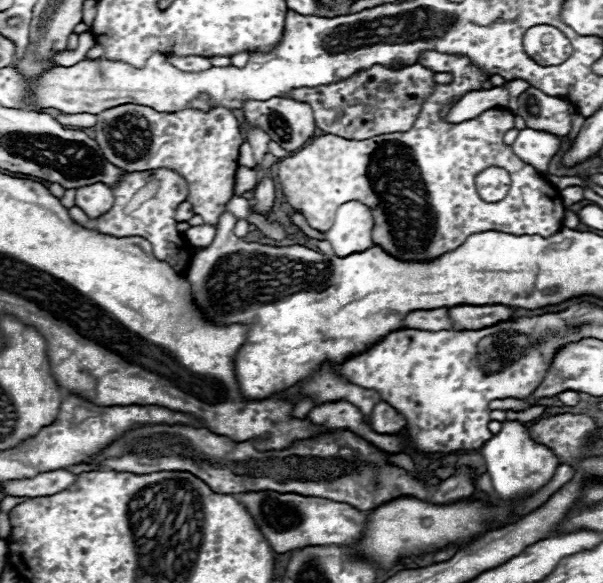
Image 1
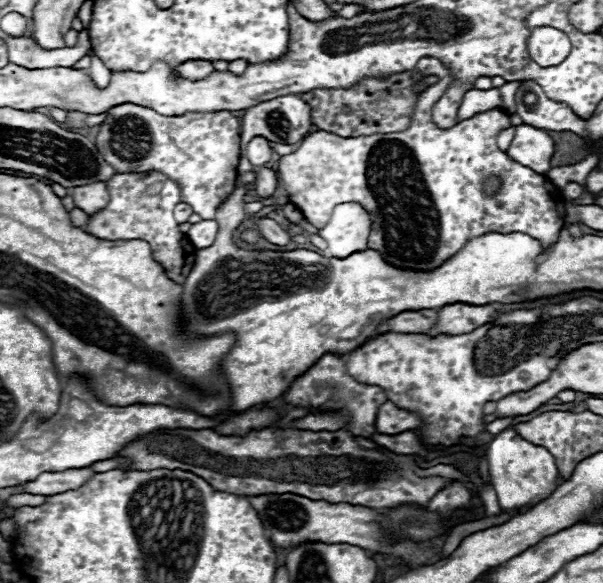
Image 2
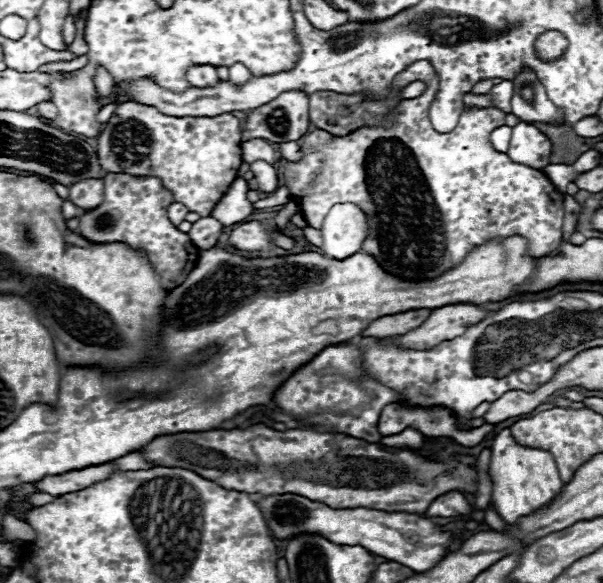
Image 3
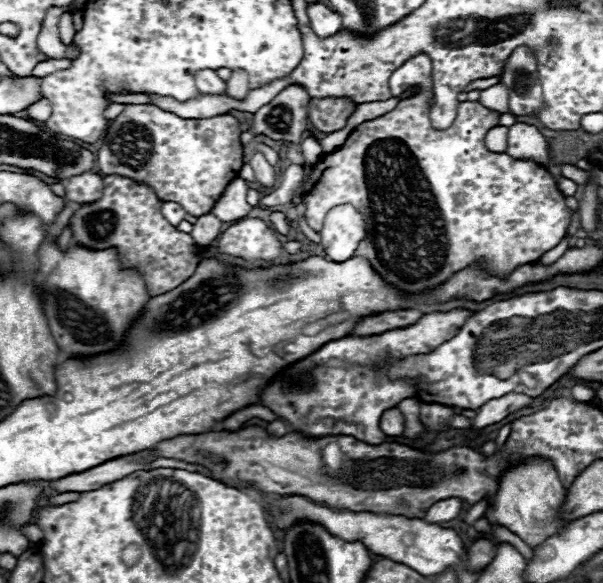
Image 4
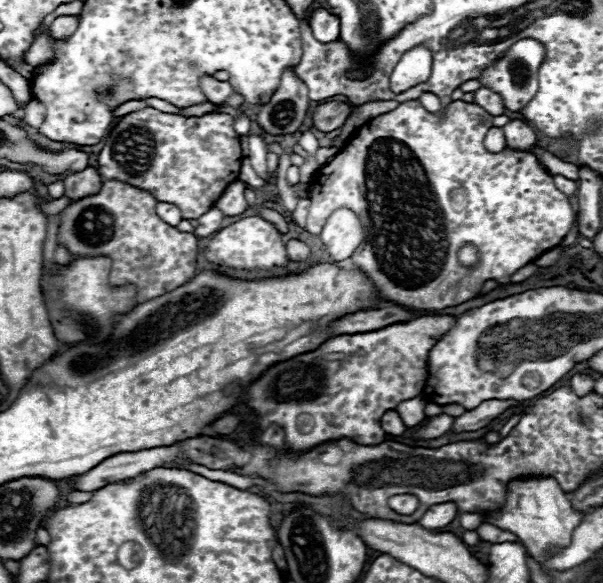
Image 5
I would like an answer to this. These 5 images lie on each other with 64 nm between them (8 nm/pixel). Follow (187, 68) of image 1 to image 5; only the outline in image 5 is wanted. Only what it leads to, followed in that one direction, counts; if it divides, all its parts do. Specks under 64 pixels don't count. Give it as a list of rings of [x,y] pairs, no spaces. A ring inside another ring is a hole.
[[[204,78],[202,80],[202,90],[204,90],[206,98],[210,102],[216,102],[216,104],[224,104],[226,98],[234,92],[228,82],[218,82],[214,78]]]

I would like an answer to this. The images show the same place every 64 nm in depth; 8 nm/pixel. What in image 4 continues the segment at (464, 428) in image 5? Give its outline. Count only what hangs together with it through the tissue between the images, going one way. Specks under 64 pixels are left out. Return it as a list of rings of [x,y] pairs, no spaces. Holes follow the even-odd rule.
[[[506,394],[502,398],[488,400],[486,404],[482,404],[478,408],[476,418],[470,418],[472,420],[472,428],[474,430],[480,430],[484,426],[490,426],[494,422],[500,422],[502,418],[506,418],[506,414],[516,412],[516,410],[528,406],[530,402],[532,402],[532,398],[528,398],[524,394]]]

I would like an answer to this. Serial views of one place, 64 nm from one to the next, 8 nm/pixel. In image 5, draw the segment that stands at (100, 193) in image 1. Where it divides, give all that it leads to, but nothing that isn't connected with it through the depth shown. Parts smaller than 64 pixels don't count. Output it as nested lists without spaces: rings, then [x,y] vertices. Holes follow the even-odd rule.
[[[88,166],[80,172],[72,172],[64,178],[64,186],[66,186],[66,196],[72,200],[80,200],[84,196],[96,194],[102,188],[102,176],[98,174],[96,168]]]

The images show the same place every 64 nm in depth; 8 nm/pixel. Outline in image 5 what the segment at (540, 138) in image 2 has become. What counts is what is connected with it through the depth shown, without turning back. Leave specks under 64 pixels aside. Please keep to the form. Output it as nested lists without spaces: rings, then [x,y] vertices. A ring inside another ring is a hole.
[[[510,120],[508,124],[502,126],[504,130],[504,138],[506,138],[506,144],[510,148],[516,148],[516,150],[530,150],[530,146],[536,144],[536,132],[524,124],[522,120]]]

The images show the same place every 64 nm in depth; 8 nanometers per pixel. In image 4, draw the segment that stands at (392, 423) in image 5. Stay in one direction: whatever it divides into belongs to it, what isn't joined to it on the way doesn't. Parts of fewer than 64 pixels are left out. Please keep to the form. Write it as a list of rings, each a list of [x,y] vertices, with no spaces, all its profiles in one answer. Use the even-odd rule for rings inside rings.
[[[390,408],[380,418],[380,428],[386,436],[400,436],[404,432],[404,416],[398,408]]]

